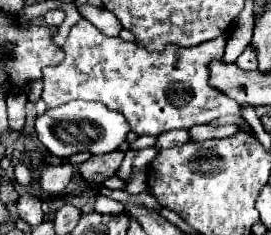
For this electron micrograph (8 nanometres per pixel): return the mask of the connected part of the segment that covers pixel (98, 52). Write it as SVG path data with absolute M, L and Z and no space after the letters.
M87 19L71 27L63 47L65 59L57 67L43 69L43 95L47 107L83 99L101 101L119 111L131 131L139 135L159 135L171 129L191 129L193 125L211 123L213 119L241 115L239 103L223 95L209 83L209 63L225 53L225 37L201 43L199 47L167 47L167 51L151 53L135 47L121 37L105 37Z

